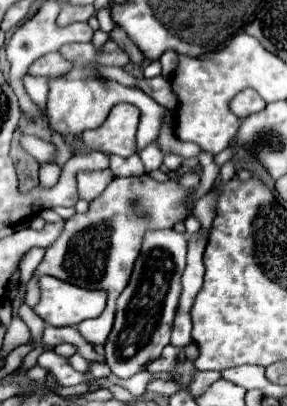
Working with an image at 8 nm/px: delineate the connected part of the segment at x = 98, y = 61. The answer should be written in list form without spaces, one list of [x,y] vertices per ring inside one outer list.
[[[108,38],[108,42],[102,48],[96,48],[94,44],[64,44],[60,48],[60,54],[62,54],[62,58],[66,58],[72,64],[72,68],[66,74],[54,76],[48,80],[50,90],[48,90],[46,112],[50,118],[52,130],[56,130],[58,134],[80,134],[82,130],[98,128],[104,122],[104,118],[108,118],[110,108],[114,104],[132,102],[140,110],[140,121],[136,133],[136,152],[142,152],[150,142],[156,140],[158,130],[160,130],[160,118],[162,118],[162,116],[158,116],[158,110],[160,110],[160,114],[164,114],[166,108],[158,108],[158,104],[150,96],[146,96],[142,90],[126,88],[114,80],[106,80],[98,72],[100,66],[126,66],[130,62],[128,54],[124,50],[120,50],[112,38]]]

